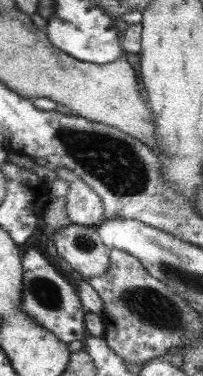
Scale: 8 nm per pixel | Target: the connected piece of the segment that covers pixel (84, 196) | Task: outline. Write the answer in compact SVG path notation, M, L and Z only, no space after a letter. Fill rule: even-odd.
M65 167L51 168L57 177L67 181L68 191L65 192L65 209L71 224L91 227L103 220L103 203L95 192L91 191L73 171Z

